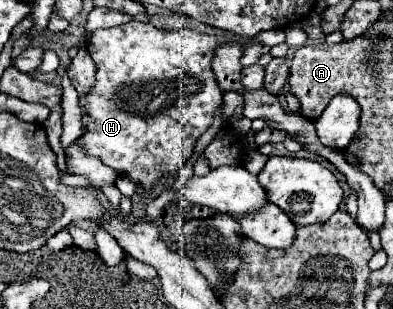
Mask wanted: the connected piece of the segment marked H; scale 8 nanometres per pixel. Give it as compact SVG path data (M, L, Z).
M128 22L122 26L114 26L114 28L106 28L106 30L96 30L90 40L88 40L88 50L94 52L94 62L96 62L96 82L90 88L90 92L80 96L80 110L82 110L82 136L78 138L78 146L84 154L88 156L96 156L100 158L106 166L110 166L112 170L116 170L120 176L130 178L134 184L152 190L162 176L172 176L178 172L178 168L184 164L184 160L192 154L192 148L196 144L196 140L208 130L208 126L212 124L214 118L214 110L220 106L218 104L218 82L214 78L214 72L210 68L210 60L214 56L214 48L216 44L222 42L234 42L222 36L210 36L210 34L200 34L194 30L158 30L152 24L142 24L142 22Z

